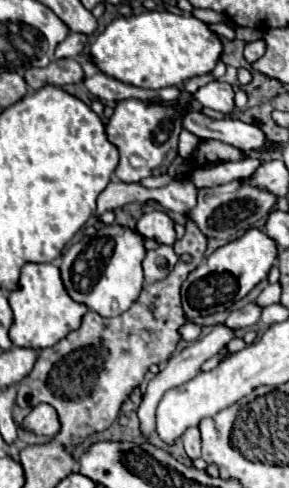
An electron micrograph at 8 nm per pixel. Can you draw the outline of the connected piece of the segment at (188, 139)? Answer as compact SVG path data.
M182 130L182 134L180 134L180 156L190 158L192 152L194 152L194 146L196 146L198 142L200 142L200 140L198 140L194 134L190 134L188 130Z

